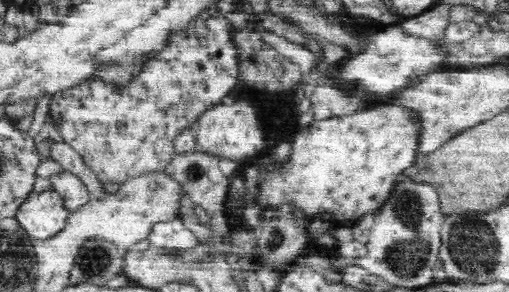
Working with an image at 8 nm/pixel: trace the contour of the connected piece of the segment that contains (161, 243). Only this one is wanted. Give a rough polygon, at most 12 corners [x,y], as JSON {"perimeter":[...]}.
{"perimeter":[[179,218],[155,224],[152,246],[190,252],[196,236]]}

